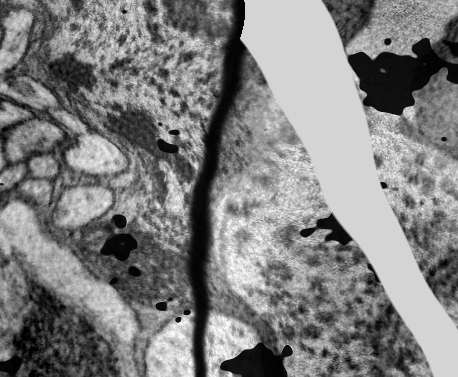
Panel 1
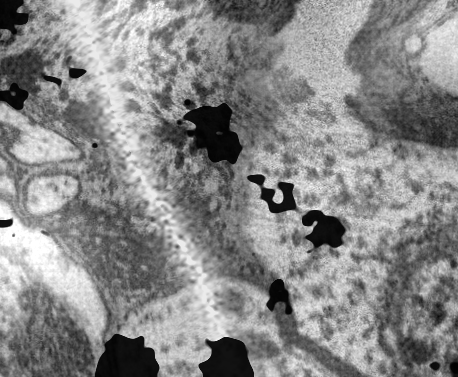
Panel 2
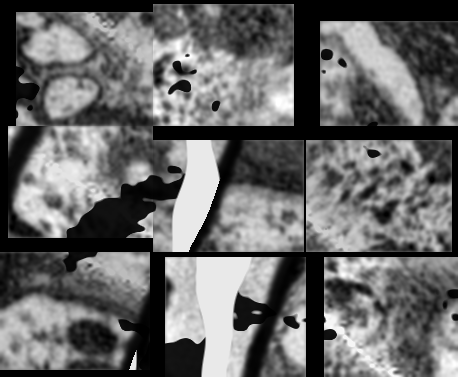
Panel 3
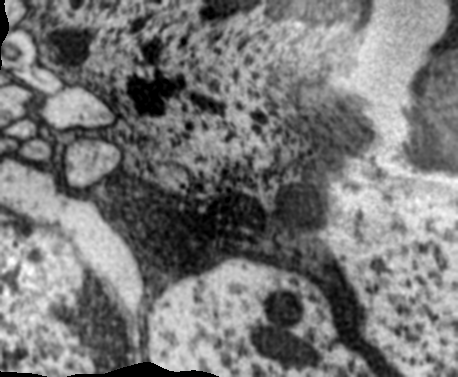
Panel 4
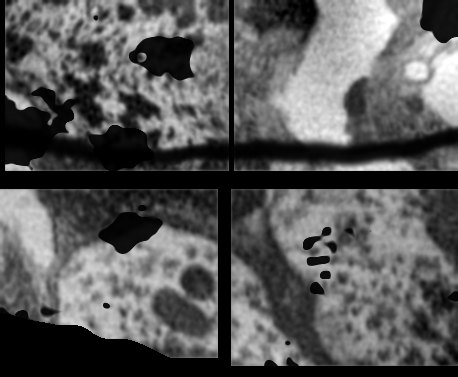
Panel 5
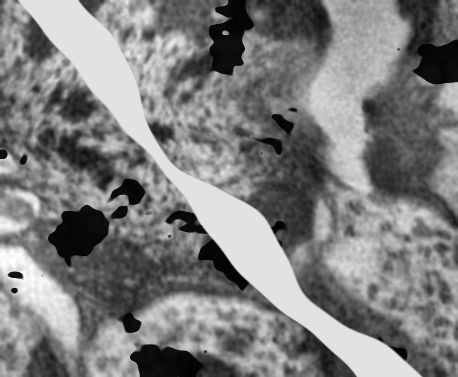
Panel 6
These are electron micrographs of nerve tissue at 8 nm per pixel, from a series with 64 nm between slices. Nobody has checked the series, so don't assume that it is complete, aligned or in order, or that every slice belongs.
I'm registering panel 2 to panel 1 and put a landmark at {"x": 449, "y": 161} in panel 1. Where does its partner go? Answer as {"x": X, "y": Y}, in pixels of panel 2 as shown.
{"x": 400, "y": 132}

